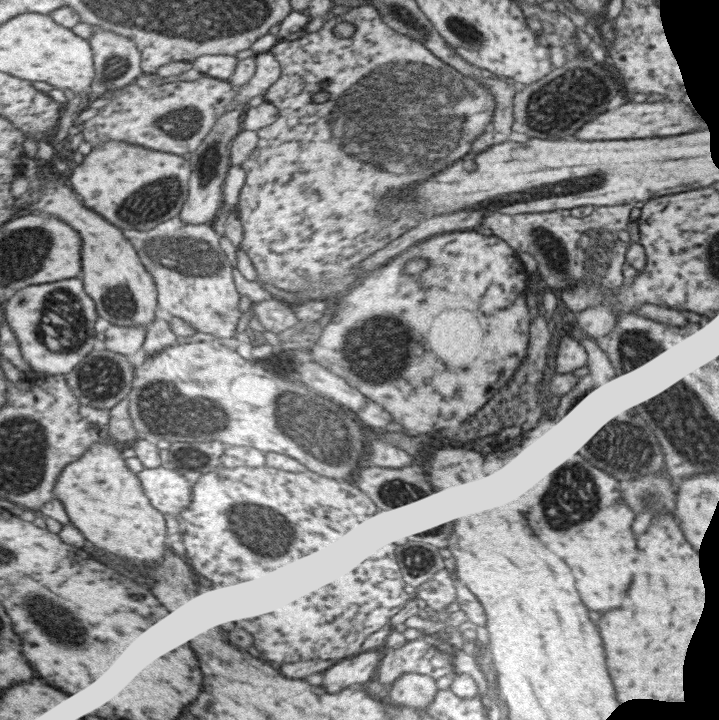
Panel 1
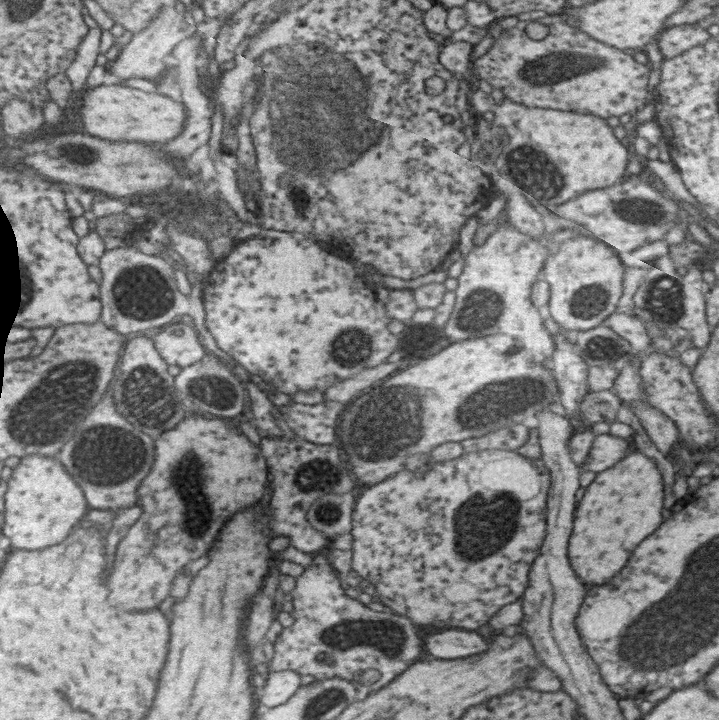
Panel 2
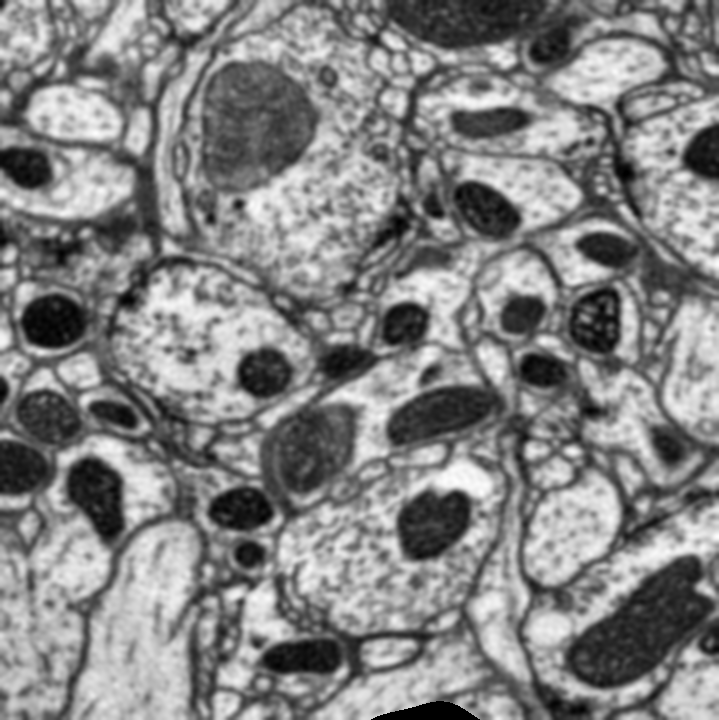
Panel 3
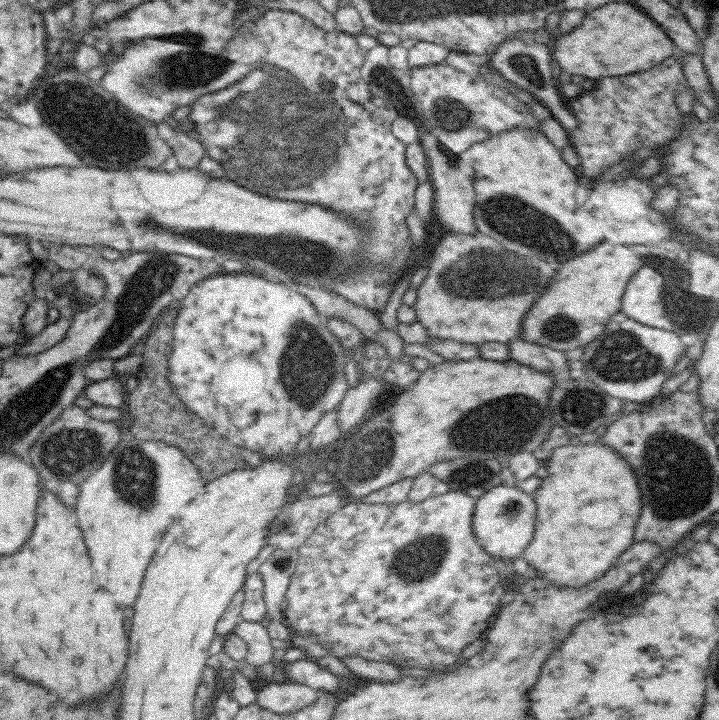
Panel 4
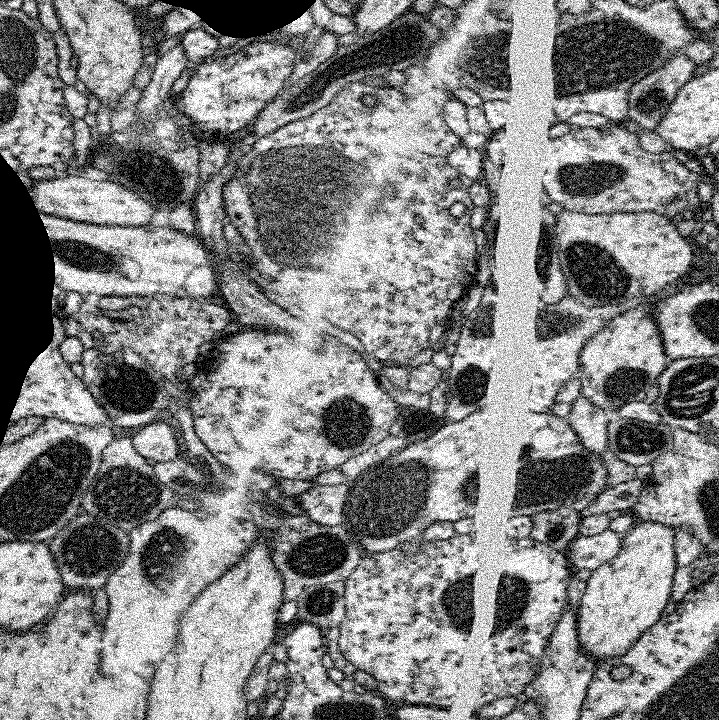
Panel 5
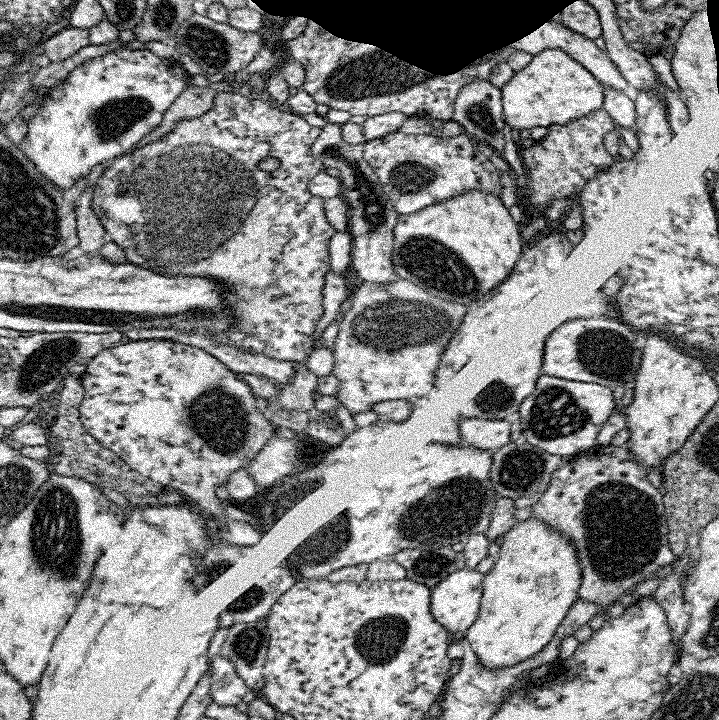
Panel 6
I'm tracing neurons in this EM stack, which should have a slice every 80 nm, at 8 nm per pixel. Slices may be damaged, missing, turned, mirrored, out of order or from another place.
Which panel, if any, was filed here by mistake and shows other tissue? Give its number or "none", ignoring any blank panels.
none

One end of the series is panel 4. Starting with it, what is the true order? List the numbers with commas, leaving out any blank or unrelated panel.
4, 6, 1, 5, 3, 2

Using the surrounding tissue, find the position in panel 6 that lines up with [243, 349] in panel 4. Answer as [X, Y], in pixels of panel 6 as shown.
[152, 394]

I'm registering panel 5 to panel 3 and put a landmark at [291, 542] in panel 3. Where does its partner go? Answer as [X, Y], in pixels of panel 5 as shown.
[357, 588]

